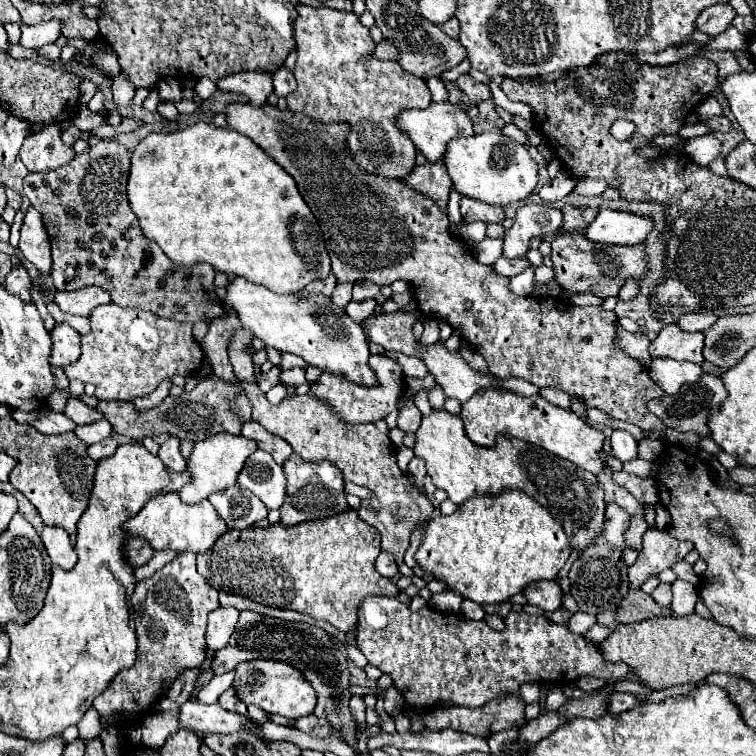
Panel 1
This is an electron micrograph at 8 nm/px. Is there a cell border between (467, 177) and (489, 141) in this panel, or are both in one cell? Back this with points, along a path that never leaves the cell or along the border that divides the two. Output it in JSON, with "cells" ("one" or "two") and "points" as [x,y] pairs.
{"cells":"one","points":[[479,159]]}

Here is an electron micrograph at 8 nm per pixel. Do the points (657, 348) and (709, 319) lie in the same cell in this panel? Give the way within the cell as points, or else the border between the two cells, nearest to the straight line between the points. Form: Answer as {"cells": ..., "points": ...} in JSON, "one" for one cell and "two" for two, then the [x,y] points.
{"cells":"two","points":[[676,324],[678,325],[678,328],[683,329],[684,332],[703,332]]}

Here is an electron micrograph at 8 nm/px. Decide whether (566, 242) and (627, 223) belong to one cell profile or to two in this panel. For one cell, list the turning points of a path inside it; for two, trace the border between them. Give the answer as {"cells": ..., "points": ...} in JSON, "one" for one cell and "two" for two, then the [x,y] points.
{"cells":"two","points":[[583,232],[583,235],[586,236],[586,238],[590,242],[596,243],[597,245],[601,245],[601,247],[635,246],[643,243]]}

